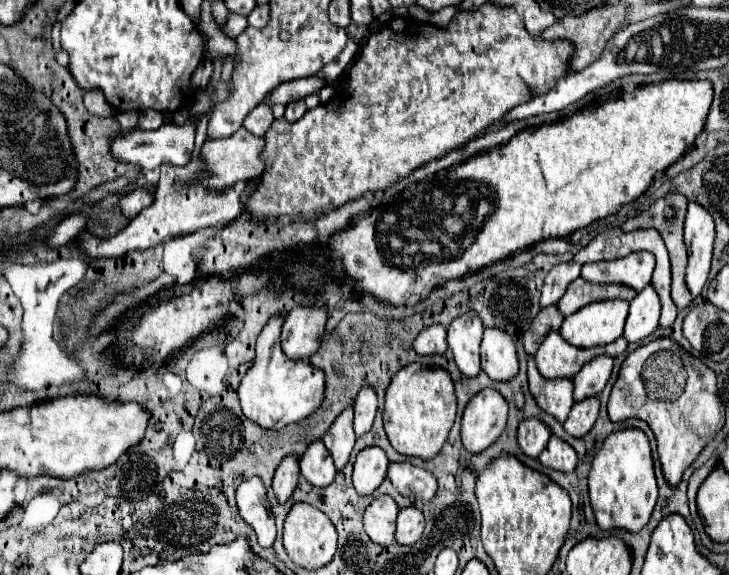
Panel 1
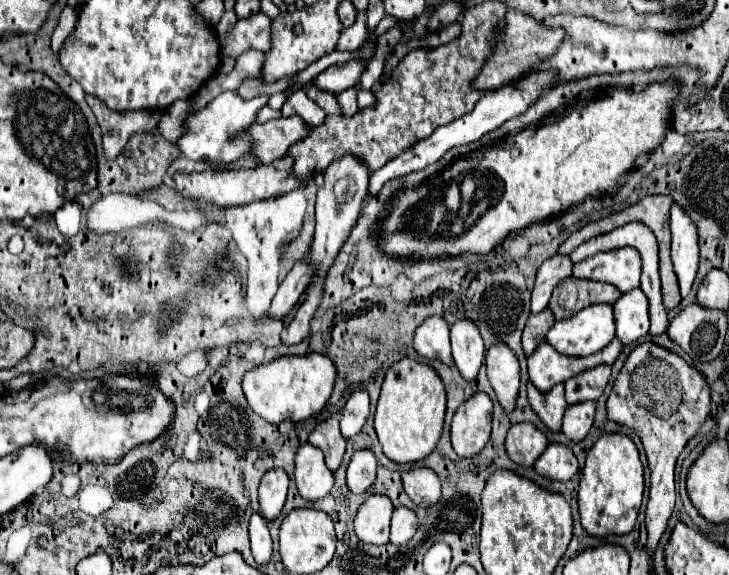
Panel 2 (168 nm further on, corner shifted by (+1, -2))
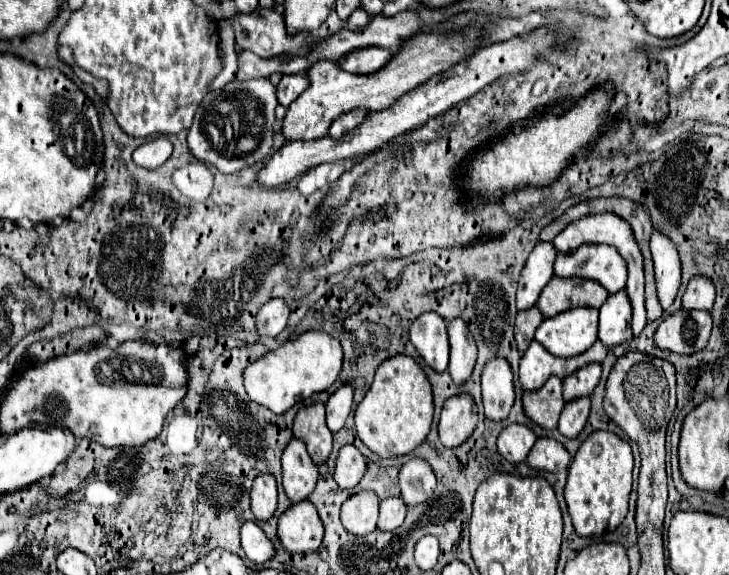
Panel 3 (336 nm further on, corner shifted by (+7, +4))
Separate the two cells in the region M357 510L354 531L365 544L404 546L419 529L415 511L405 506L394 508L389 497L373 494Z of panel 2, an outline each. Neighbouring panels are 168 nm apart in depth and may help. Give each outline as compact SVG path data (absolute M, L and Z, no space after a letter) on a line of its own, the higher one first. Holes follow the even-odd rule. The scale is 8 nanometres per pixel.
M373 494L357 510L354 531L365 544L376 546L390 544L390 524L393 502L382 494Z
M405 506L394 508L390 524L390 544L404 546L419 529L419 520L415 511Z

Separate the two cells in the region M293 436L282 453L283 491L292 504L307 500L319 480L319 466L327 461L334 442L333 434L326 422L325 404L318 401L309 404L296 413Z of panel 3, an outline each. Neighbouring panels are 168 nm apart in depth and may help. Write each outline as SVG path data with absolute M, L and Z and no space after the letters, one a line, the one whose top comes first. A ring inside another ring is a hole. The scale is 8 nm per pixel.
M316 401L301 408L296 413L292 430L294 438L305 443L315 466L327 461L334 439L327 427L325 404Z
M292 439L282 453L283 491L292 504L307 500L319 480L319 467L315 466L305 443Z

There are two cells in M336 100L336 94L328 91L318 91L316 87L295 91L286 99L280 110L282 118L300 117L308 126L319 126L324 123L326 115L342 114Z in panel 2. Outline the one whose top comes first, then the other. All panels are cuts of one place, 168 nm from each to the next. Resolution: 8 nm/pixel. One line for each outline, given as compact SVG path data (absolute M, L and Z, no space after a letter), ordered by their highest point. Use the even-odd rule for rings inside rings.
M310 85L305 90L309 99L312 99L316 106L320 107L320 110L323 110L326 115L342 114L342 109L336 100L336 94L331 94L328 91L318 91L316 87Z
M304 88L300 91L295 91L293 95L286 99L280 114L282 118L298 116L308 126L319 126L324 123L326 117L325 112L320 110L320 107L316 106L312 99L309 99Z

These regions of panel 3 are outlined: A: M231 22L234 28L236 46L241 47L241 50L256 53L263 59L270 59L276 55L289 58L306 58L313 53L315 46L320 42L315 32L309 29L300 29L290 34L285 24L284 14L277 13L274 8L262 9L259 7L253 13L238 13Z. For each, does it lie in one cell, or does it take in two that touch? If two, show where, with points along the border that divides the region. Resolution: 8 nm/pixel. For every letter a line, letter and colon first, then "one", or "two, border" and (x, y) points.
A: one

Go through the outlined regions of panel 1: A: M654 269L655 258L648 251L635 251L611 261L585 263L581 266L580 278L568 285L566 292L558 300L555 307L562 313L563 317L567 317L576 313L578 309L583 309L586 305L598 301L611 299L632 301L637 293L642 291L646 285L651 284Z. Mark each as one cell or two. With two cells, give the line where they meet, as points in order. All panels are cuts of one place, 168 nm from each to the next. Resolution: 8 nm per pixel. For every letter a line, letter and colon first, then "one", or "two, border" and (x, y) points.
A: two, border (580, 278), (596, 283), (626, 284), (636, 293)

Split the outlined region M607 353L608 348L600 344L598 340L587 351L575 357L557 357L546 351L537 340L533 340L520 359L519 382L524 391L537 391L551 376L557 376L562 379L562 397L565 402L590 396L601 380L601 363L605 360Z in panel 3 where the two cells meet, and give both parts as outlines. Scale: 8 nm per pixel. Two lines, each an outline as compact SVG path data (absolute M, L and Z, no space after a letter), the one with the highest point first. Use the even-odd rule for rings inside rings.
M533 340L520 359L519 382L524 391L537 391L551 376L565 379L585 365L603 363L607 353L608 348L598 340L587 351L575 357L557 357L546 351L537 340Z
M590 363L562 379L562 397L565 402L593 394L601 380L601 367L600 363Z

